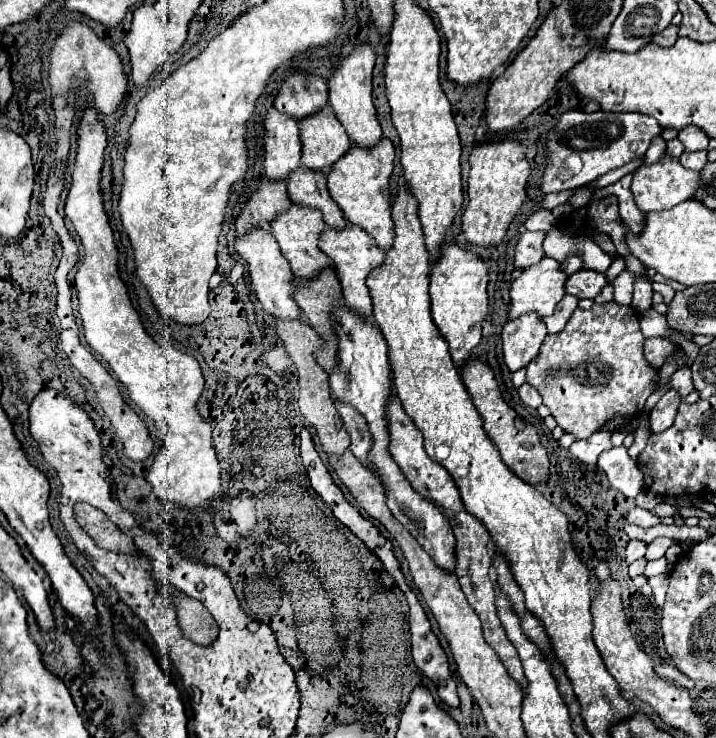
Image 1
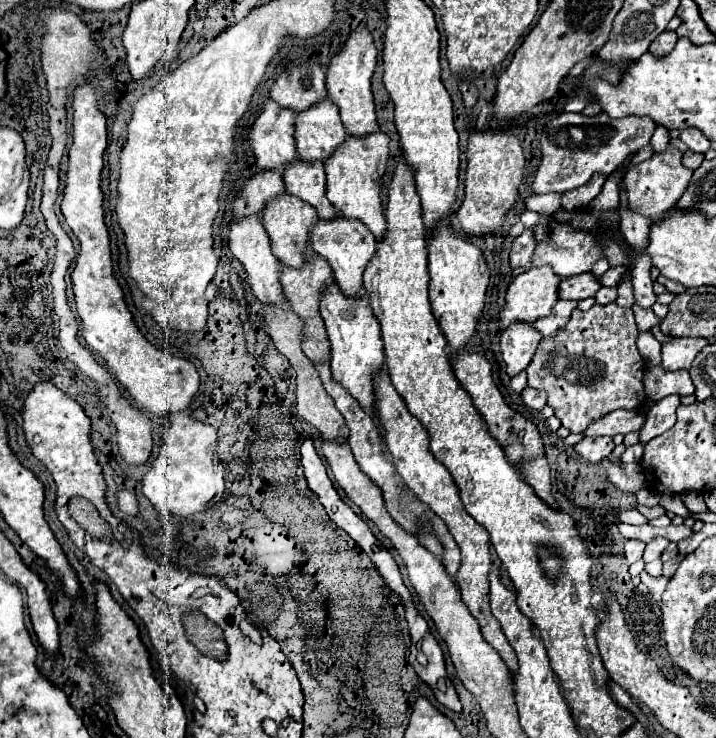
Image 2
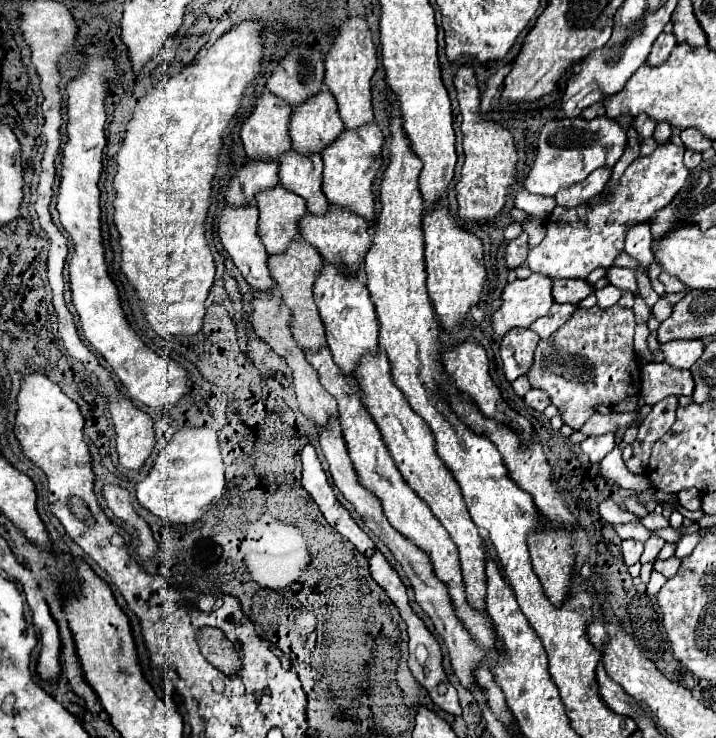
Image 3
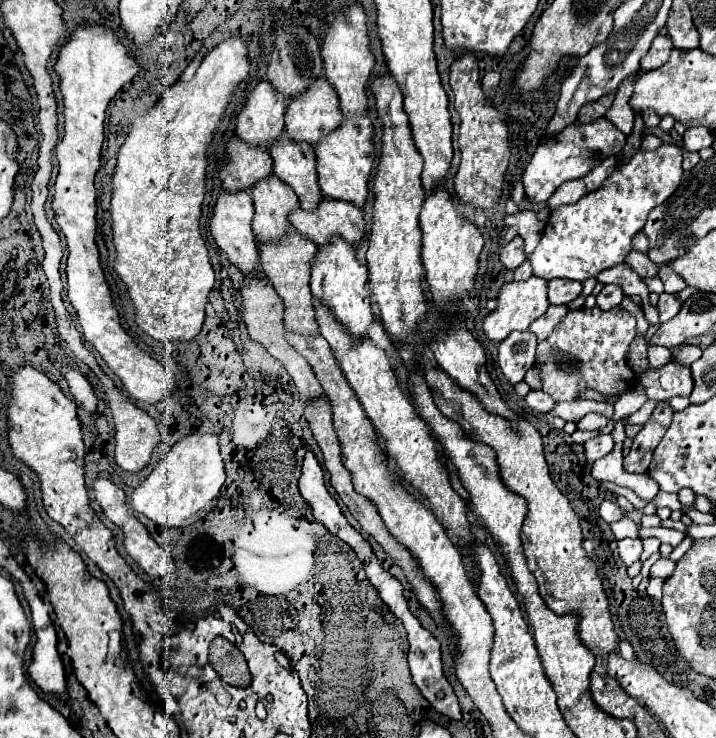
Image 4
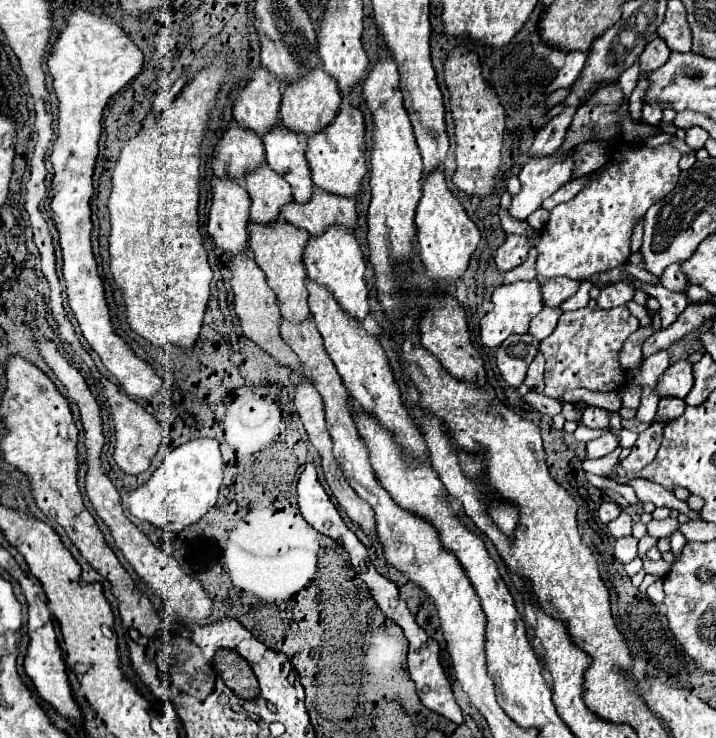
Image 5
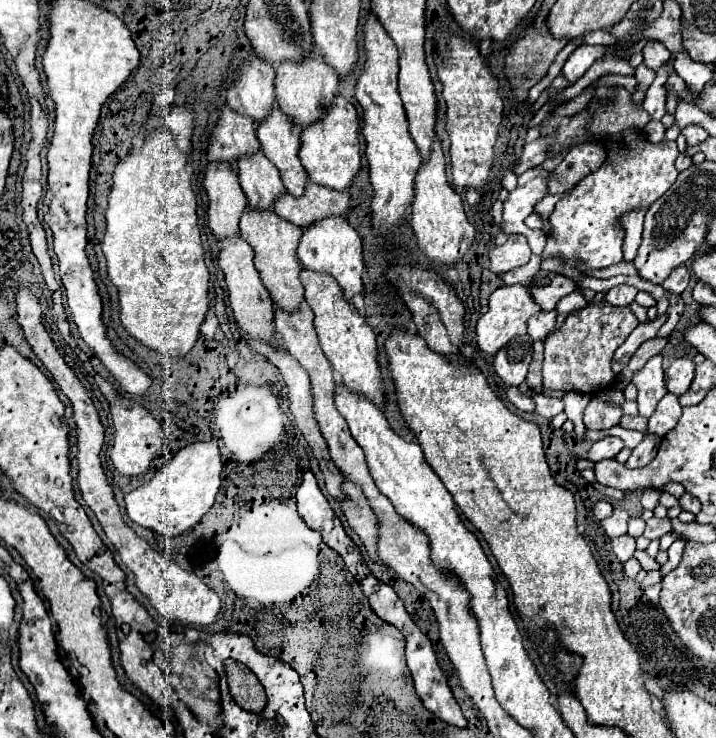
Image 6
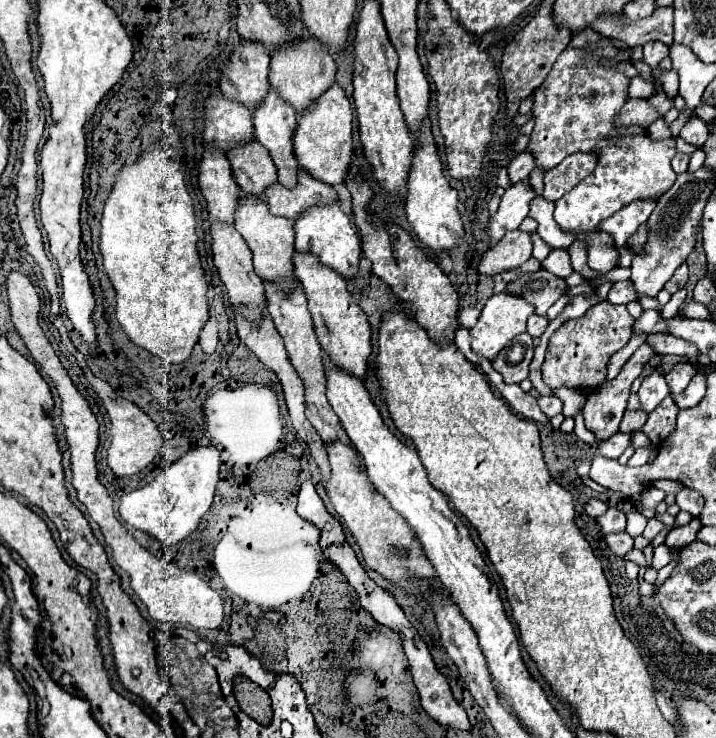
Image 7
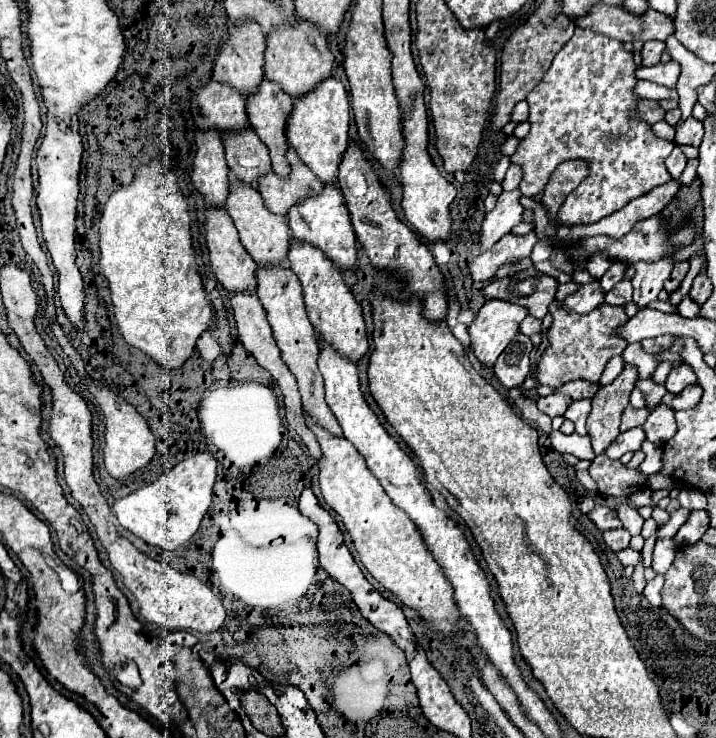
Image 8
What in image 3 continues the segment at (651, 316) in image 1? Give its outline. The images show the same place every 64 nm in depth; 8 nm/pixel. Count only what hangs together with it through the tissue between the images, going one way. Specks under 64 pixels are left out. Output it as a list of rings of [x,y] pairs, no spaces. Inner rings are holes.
[[[636,295],[636,302],[633,305],[633,311],[637,324],[647,323],[651,316],[651,308],[644,304],[644,300]]]

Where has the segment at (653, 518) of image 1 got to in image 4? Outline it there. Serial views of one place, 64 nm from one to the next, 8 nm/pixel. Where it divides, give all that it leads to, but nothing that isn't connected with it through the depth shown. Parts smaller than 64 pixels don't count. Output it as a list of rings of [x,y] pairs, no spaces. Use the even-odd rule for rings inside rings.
[[[606,500],[606,502],[602,502],[602,504],[600,504],[600,516],[602,516],[602,520],[606,520],[608,524],[618,522],[618,520],[622,520],[622,518],[624,518],[624,514],[622,514],[620,506],[618,506],[618,504],[614,504],[614,502],[610,502],[610,500]]]

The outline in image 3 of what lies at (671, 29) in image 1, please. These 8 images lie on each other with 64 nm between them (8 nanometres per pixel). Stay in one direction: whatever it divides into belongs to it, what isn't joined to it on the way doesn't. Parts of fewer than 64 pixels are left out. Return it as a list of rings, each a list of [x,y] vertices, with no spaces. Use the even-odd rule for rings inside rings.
[[[660,34],[656,38],[656,42],[652,44],[652,52],[650,52],[650,56],[648,56],[646,62],[652,64],[652,66],[662,64],[670,56],[670,52],[672,52],[674,46],[676,46],[676,36],[674,34]]]

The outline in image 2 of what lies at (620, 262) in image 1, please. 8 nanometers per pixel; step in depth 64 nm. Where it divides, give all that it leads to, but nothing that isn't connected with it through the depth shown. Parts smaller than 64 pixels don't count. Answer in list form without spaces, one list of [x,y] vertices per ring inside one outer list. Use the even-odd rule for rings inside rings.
[[[625,266],[611,267],[599,280],[602,286],[616,286],[621,276],[627,271]]]

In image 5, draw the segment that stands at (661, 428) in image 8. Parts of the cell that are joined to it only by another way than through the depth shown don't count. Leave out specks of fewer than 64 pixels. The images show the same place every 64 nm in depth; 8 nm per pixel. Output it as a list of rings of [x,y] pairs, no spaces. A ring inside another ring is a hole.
[[[662,398],[660,404],[658,404],[658,414],[656,414],[656,420],[658,416],[664,420],[664,422],[670,422],[674,420],[676,416],[682,416],[686,408],[686,402],[682,398]]]

